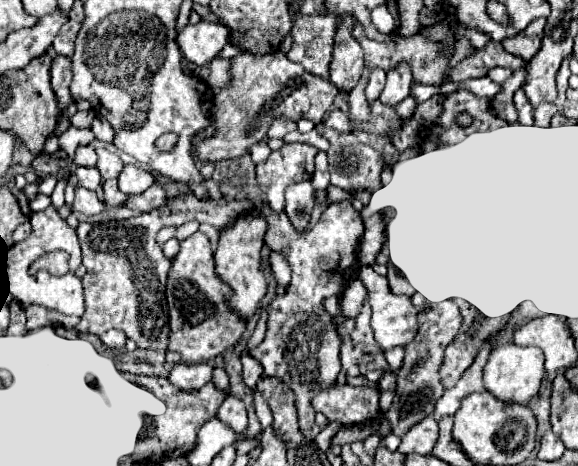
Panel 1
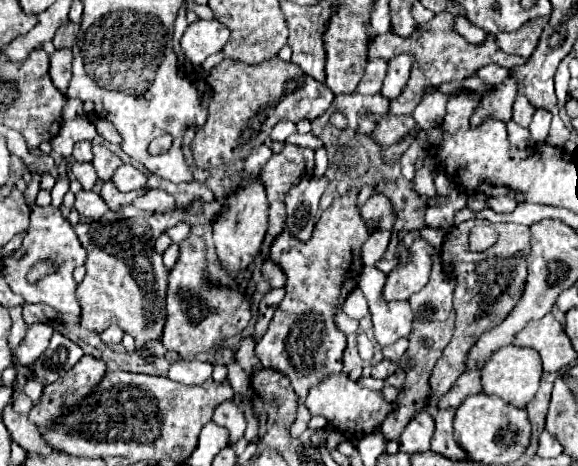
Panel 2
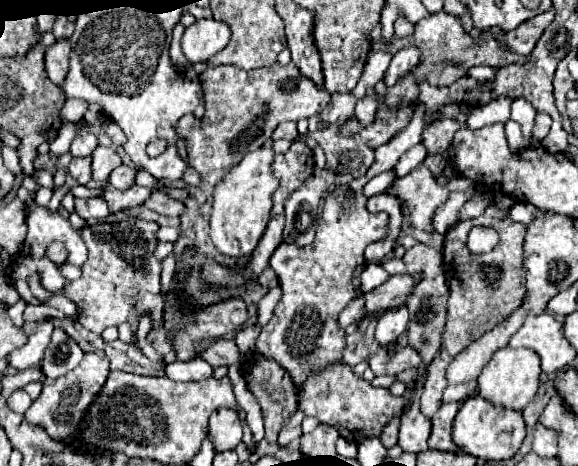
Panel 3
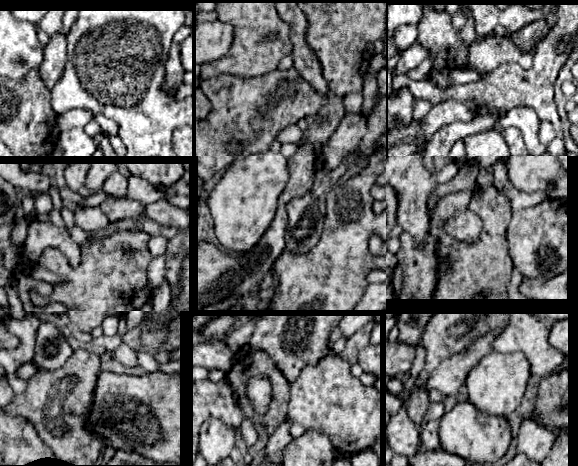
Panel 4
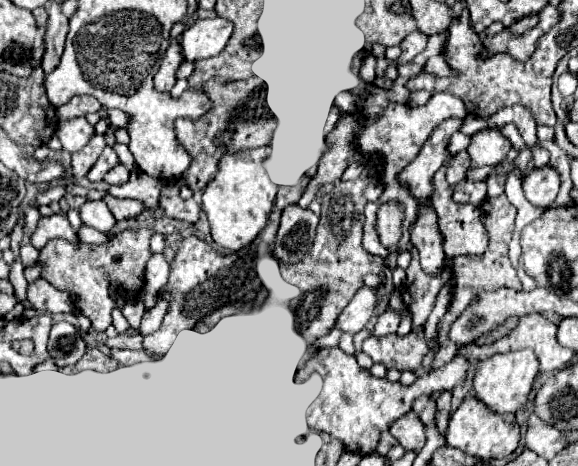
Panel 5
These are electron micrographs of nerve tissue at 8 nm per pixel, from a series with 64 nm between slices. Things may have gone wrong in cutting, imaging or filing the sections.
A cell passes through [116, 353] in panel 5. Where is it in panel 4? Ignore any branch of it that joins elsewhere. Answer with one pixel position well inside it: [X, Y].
[126, 356]

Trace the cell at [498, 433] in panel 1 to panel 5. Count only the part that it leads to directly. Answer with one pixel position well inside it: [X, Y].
[475, 428]

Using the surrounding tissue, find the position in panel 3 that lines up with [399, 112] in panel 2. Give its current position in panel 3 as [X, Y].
[399, 112]

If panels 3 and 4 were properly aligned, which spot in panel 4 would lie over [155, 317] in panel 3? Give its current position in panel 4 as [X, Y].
[142, 316]

